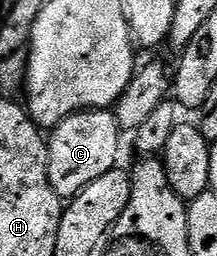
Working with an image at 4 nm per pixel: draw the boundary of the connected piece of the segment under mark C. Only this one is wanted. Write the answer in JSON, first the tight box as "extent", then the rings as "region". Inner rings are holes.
{"extent":[47,109,122,201],"region":[[[85,109],[68,115],[47,136],[48,180],[61,200],[71,201],[90,181],[98,181],[102,173],[117,166],[122,132],[115,114],[108,109]]]}

